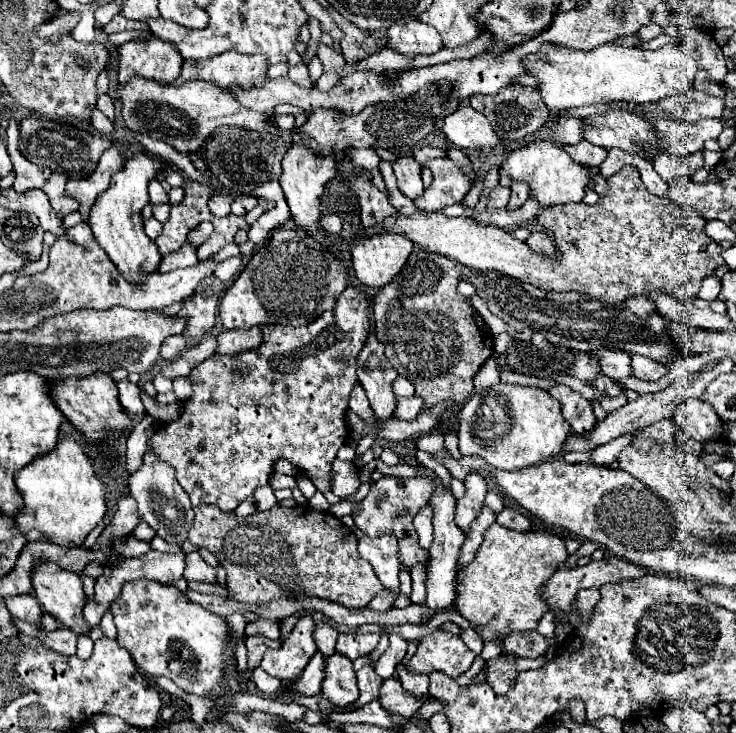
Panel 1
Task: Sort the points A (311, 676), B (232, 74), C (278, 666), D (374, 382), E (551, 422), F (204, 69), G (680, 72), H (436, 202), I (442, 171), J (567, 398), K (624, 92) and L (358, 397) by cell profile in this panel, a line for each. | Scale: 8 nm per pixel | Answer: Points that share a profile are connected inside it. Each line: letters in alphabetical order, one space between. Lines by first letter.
A
B F
C
D
E
G K
H I
J
L

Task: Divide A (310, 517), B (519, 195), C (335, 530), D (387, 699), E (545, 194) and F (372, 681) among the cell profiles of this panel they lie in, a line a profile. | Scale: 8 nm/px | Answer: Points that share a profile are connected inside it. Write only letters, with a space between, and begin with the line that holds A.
A C
B
D
E
F

